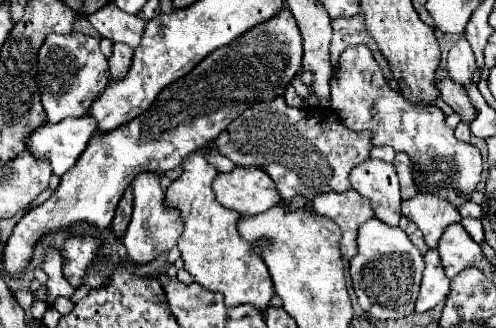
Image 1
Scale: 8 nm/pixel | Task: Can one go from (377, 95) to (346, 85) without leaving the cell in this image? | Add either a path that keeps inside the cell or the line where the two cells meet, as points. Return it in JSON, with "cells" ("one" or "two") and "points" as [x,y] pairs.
{"cells":"one","points":[[361,86]]}

